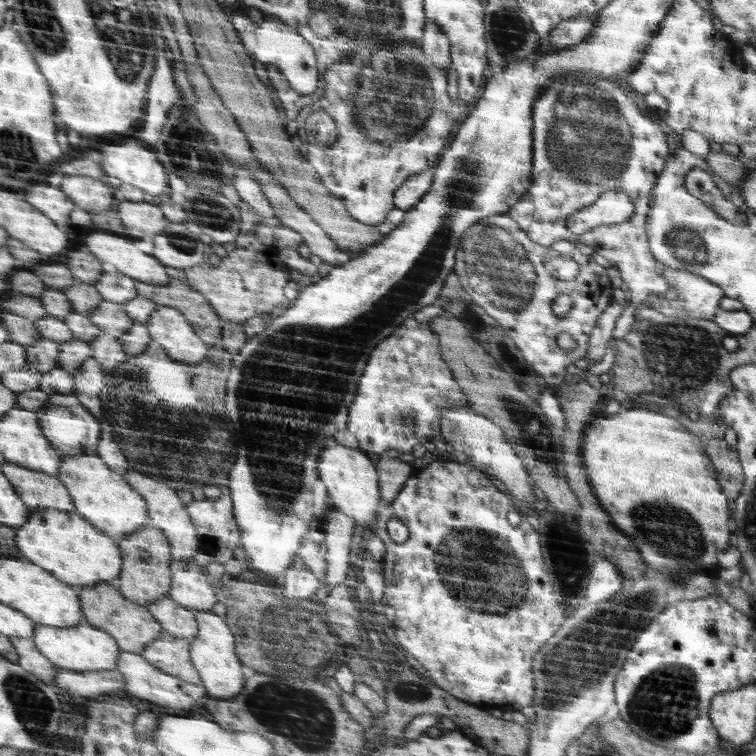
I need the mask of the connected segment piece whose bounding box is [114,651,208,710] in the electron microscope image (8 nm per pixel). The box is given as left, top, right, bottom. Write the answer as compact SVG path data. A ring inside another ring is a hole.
M121 652L120 660L117 662L116 668L118 673L124 675L124 688L128 694L134 694L134 698L144 698L150 700L158 706L170 706L170 708L182 708L188 710L196 700L200 700L207 692L202 684L190 684L178 677L172 676L162 669L154 667L150 662L146 661L140 653Z

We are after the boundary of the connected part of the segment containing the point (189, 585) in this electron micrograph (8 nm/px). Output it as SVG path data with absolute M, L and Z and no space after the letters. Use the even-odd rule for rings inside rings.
M173 560L172 579L169 597L187 609L210 611L216 604L217 594L210 588L208 576L200 565L196 570L194 560Z

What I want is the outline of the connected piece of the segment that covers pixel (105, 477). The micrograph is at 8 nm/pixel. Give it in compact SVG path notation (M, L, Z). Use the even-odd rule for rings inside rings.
M98 454L67 456L61 462L61 472L55 476L70 486L69 493L74 494L73 502L76 504L74 512L105 531L116 542L147 524L146 500L128 484L124 476L106 466Z

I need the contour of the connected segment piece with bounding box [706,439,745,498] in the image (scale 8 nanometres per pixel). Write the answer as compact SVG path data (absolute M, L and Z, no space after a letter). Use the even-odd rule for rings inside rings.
M724 439L710 440L707 444L706 450L710 450L710 458L714 466L718 466L718 474L722 474L722 486L726 486L726 494L736 498L745 479L736 448L729 446Z

